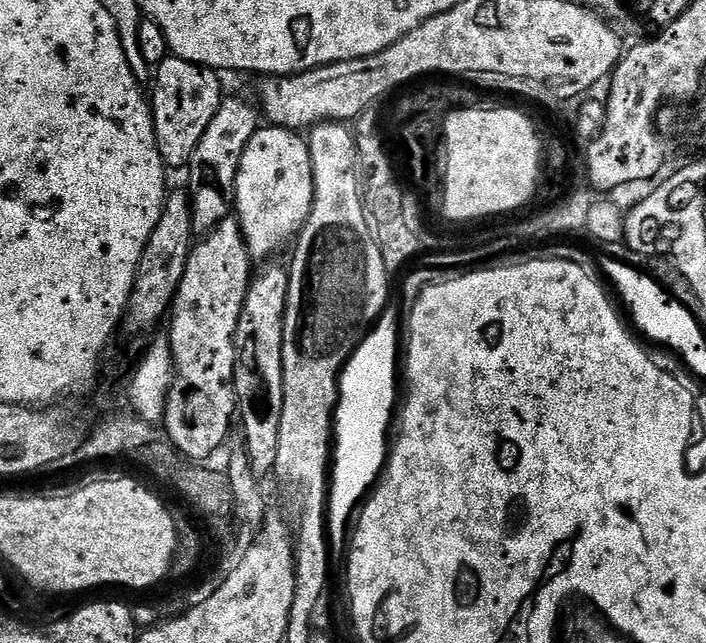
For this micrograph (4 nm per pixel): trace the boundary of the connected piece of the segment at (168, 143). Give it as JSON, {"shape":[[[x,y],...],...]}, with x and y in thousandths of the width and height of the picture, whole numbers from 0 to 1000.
{"shape":[[[242,84],[220,101],[218,124],[220,118],[215,143],[212,137],[212,166],[227,244],[238,261],[265,261],[280,221],[286,221],[286,208],[292,208],[292,196],[303,190],[312,157],[319,154],[320,143],[312,138],[313,120],[302,107]]]}

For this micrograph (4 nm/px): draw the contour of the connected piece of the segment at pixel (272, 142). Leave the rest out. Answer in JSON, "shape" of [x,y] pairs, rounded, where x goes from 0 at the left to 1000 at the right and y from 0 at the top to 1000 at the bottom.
{"shape":[[[364,198],[337,258],[331,313],[331,336],[340,345],[358,406],[378,406],[407,373],[419,373],[442,330],[443,311],[445,277],[435,216],[412,199]]]}

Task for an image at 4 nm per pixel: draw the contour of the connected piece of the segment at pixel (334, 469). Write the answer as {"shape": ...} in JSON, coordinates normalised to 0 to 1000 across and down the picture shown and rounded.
{"shape":[[[550,482],[493,555],[493,565],[482,582],[482,607],[473,642],[473,720],[467,728],[467,776],[462,784],[462,809],[469,826],[470,821],[476,827],[494,826],[501,809],[501,792],[523,770],[542,734],[552,701],[550,658],[554,653],[557,658],[562,628],[561,491]]]}

